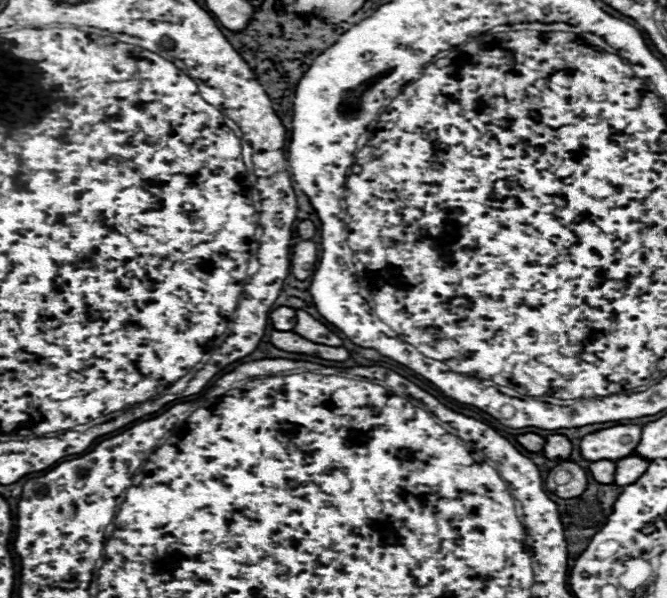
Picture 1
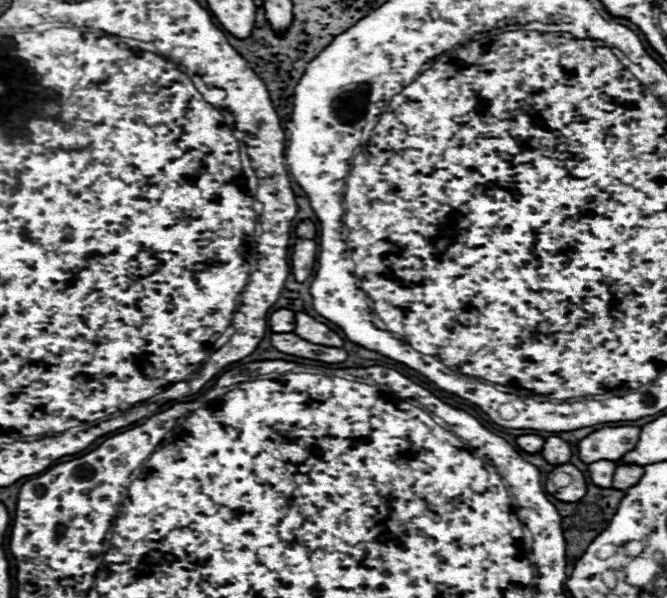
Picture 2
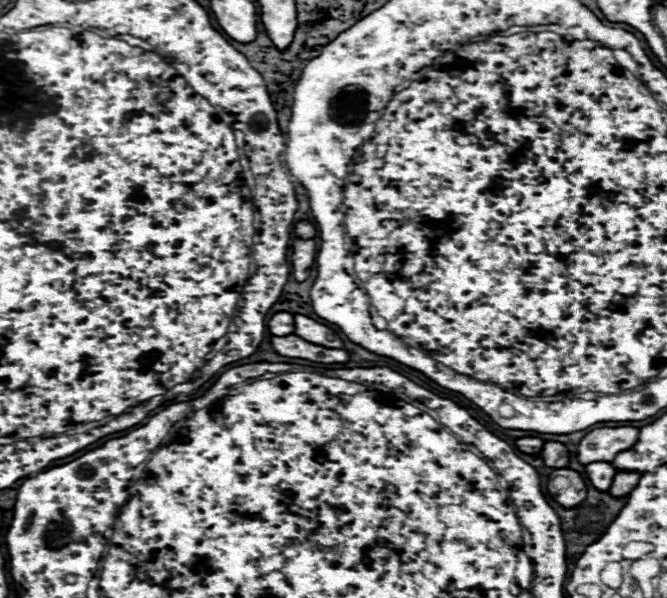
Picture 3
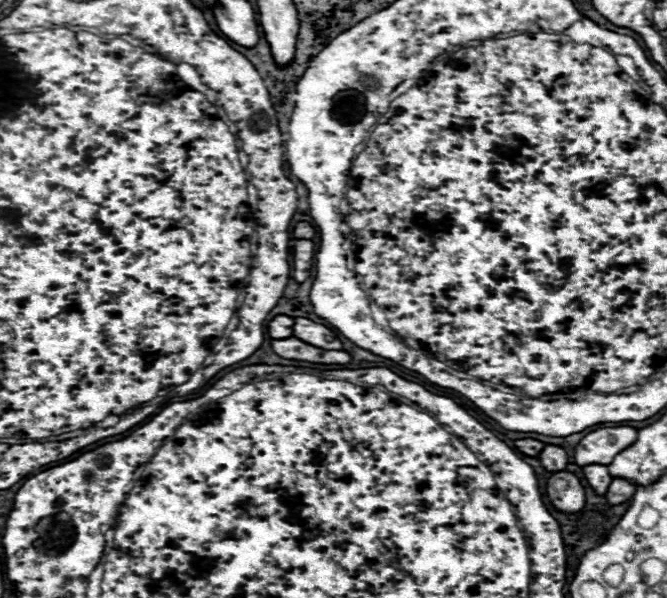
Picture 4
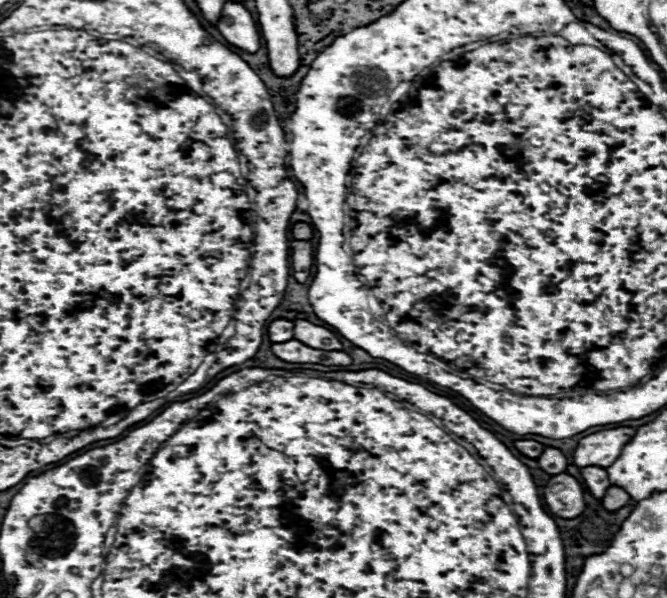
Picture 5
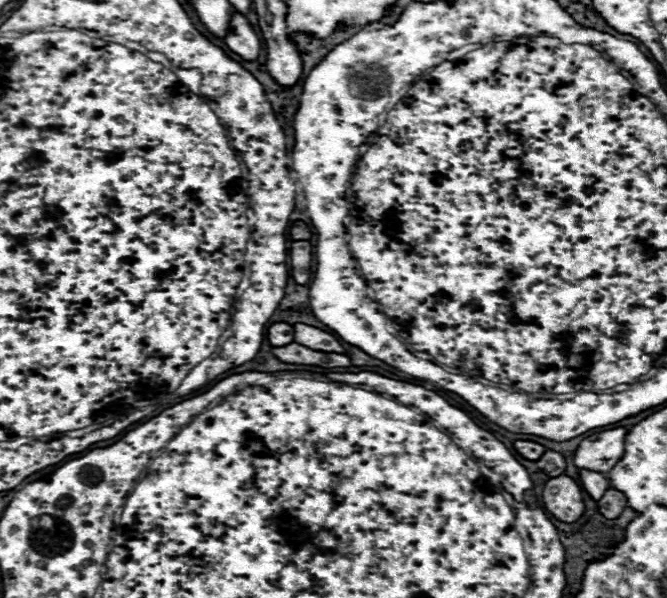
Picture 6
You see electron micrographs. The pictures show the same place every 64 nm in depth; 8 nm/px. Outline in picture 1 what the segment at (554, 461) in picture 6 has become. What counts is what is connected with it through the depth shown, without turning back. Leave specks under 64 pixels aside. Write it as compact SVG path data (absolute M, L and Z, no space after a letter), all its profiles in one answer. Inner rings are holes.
M552 434L552 436L546 438L546 444L544 444L542 452L550 460L556 460L556 458L568 460L568 456L572 452L572 442L562 434Z

